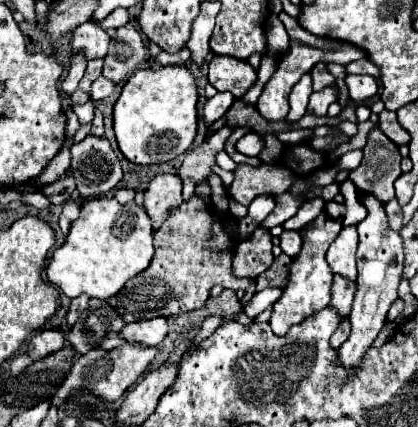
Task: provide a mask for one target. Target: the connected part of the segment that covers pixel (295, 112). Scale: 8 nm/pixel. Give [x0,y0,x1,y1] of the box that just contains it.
[288,72,312,122]

